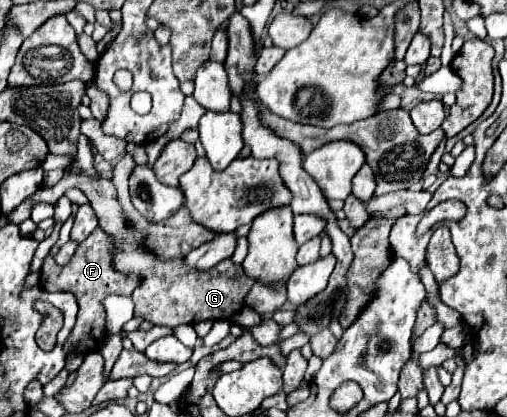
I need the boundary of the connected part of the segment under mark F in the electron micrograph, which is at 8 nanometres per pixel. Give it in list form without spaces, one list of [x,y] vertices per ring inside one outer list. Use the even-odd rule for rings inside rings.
[[[95,228],[75,250],[73,258],[69,264],[59,266],[51,256],[45,258],[43,268],[41,268],[41,288],[47,292],[73,292],[77,302],[79,302],[79,320],[71,332],[71,338],[67,338],[65,352],[69,354],[89,354],[95,352],[103,346],[107,332],[107,312],[103,306],[103,300],[111,294],[121,294],[121,296],[131,296],[135,290],[135,284],[141,282],[137,274],[125,274],[113,268],[113,256],[115,256],[115,244],[111,242],[113,238],[103,230]]]

